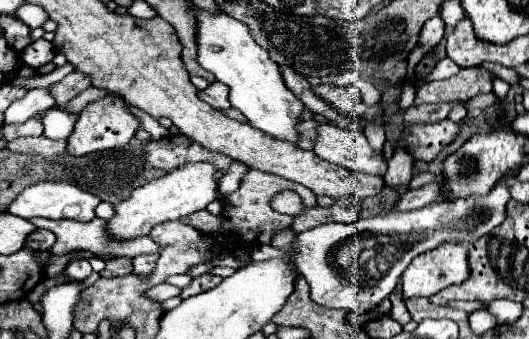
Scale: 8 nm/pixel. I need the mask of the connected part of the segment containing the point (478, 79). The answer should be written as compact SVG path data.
M475 66L475 68L465 68L457 76L447 78L447 80L437 80L437 82L427 82L419 86L415 104L423 102L453 102L453 100L471 100L479 94L489 94L493 74L487 70Z

